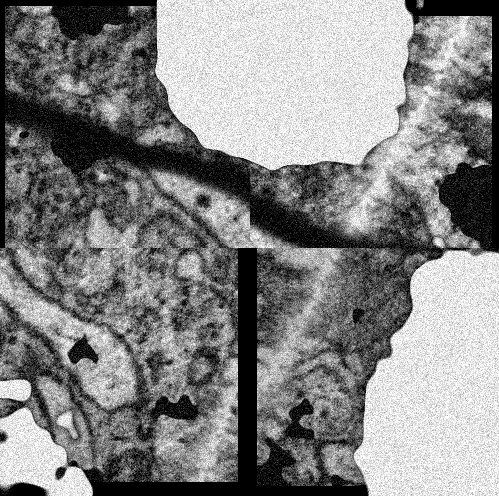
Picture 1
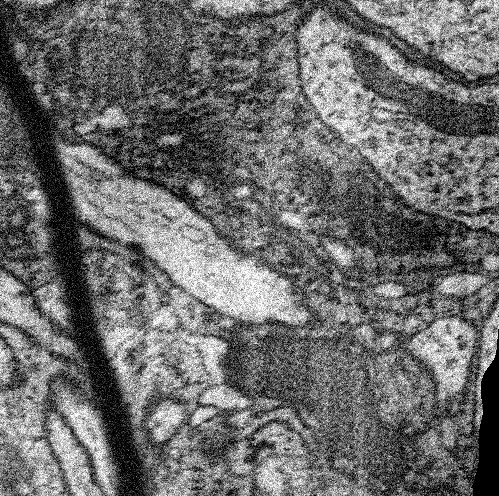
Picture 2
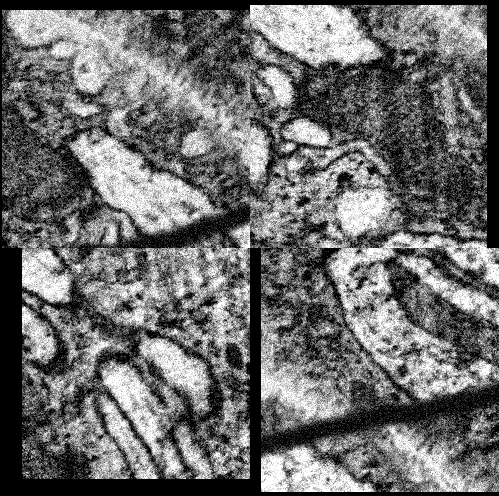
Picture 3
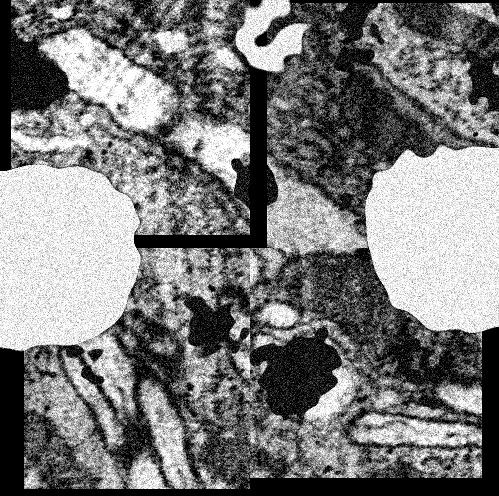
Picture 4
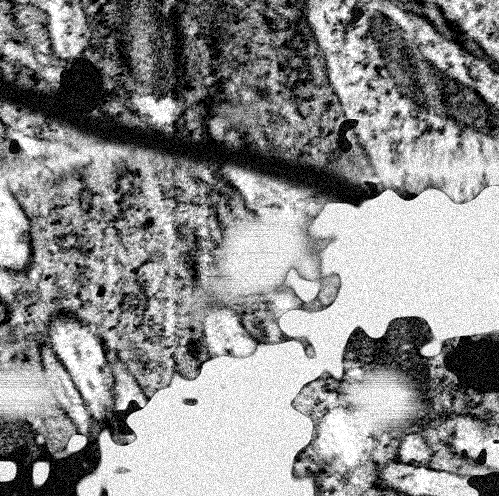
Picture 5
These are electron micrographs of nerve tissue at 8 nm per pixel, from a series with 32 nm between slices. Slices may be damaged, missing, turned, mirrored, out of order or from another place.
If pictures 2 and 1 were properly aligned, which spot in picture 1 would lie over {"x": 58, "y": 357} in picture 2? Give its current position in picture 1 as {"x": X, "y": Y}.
{"x": 26, "y": 320}

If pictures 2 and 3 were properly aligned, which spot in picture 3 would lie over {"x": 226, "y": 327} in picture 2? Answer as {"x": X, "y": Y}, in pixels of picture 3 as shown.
{"x": 288, "y": 63}

